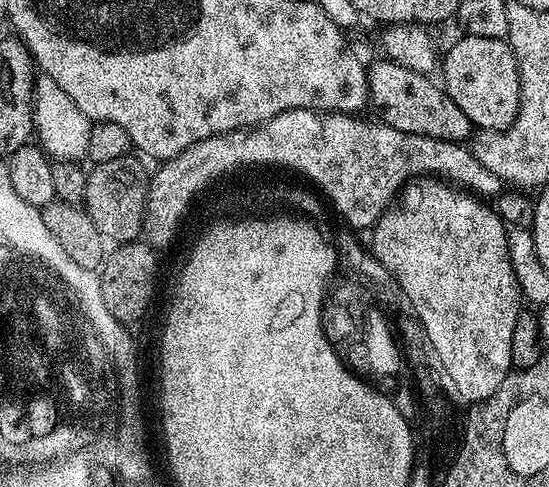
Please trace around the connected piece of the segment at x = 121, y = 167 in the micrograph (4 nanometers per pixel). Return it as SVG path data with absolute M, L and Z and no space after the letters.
M131 159L102 162L87 173L85 198L82 205L100 235L116 244L127 244L141 235L144 226L146 184L140 181Z

